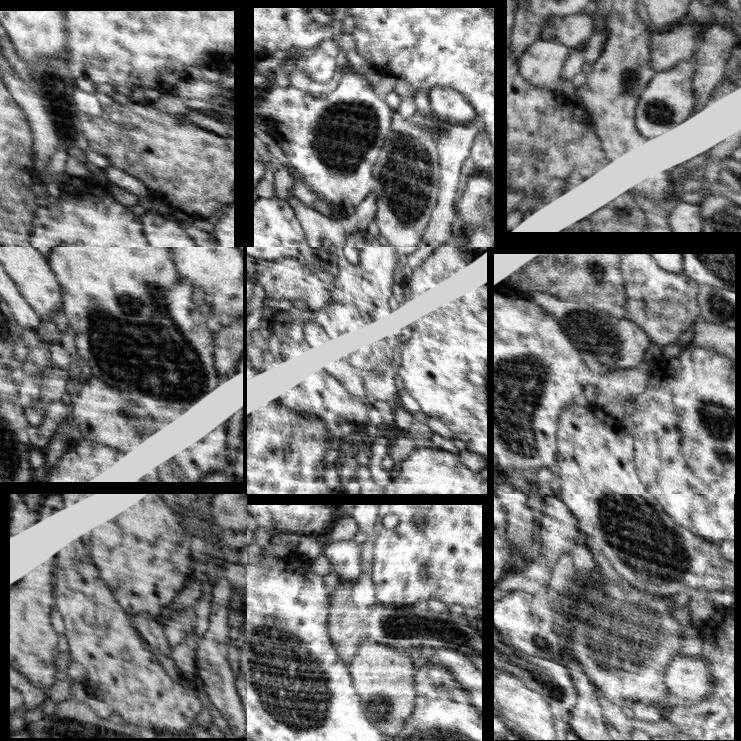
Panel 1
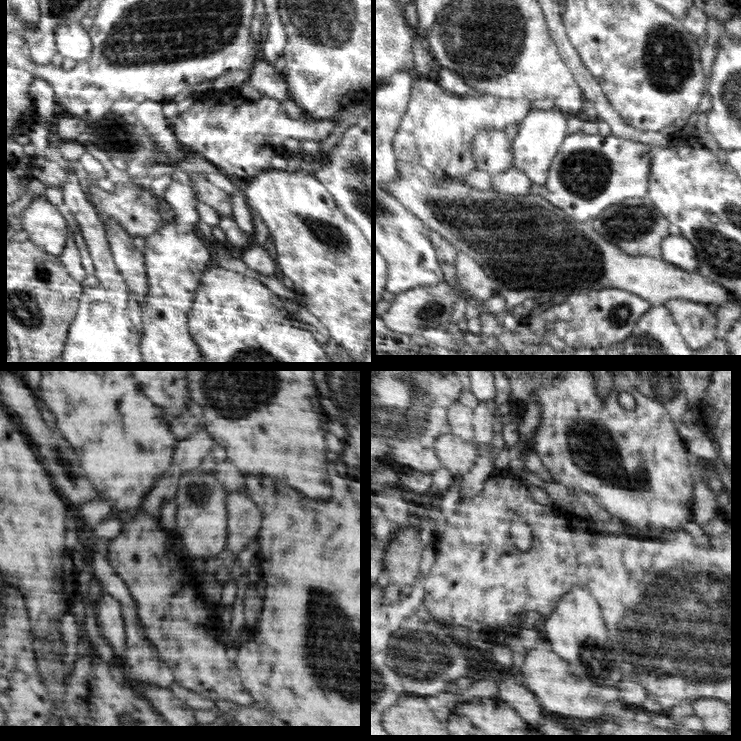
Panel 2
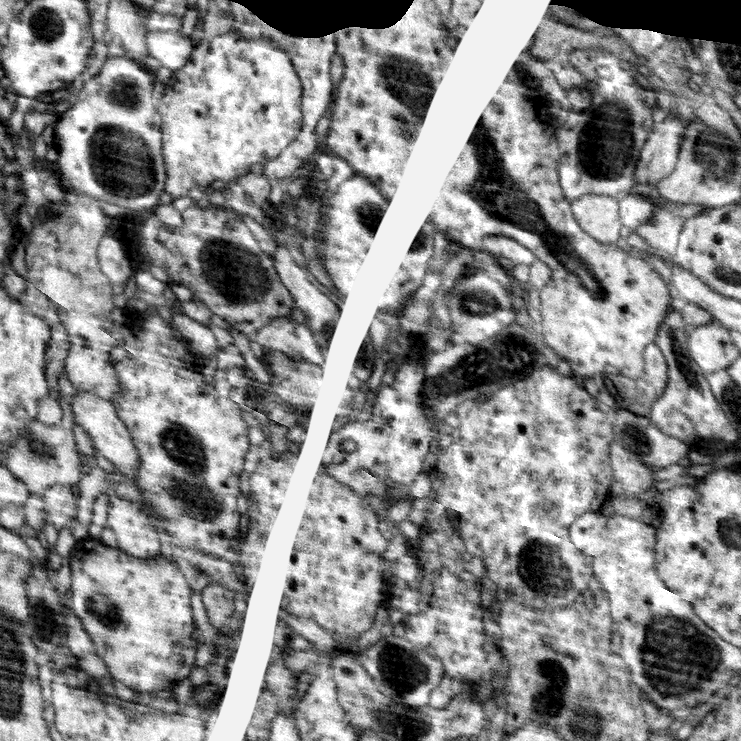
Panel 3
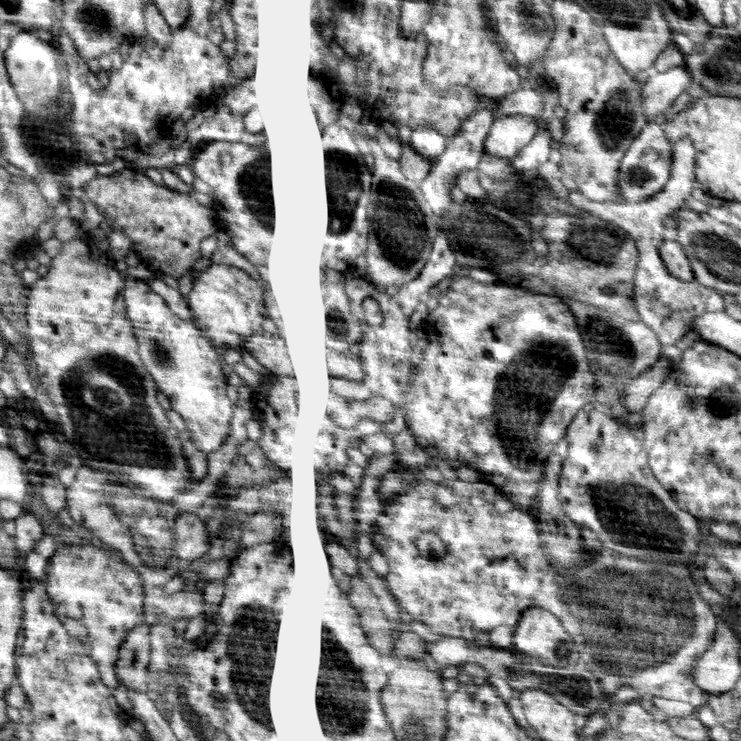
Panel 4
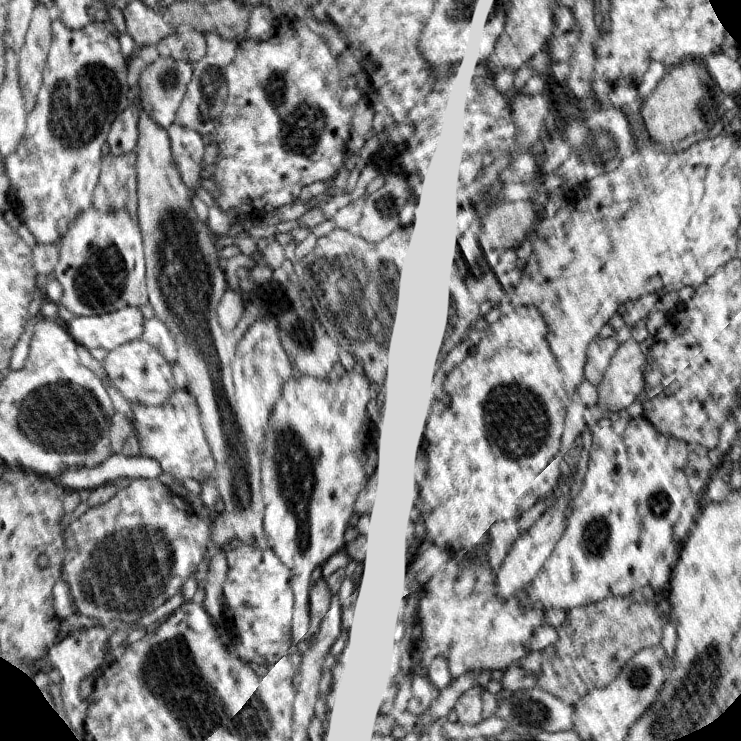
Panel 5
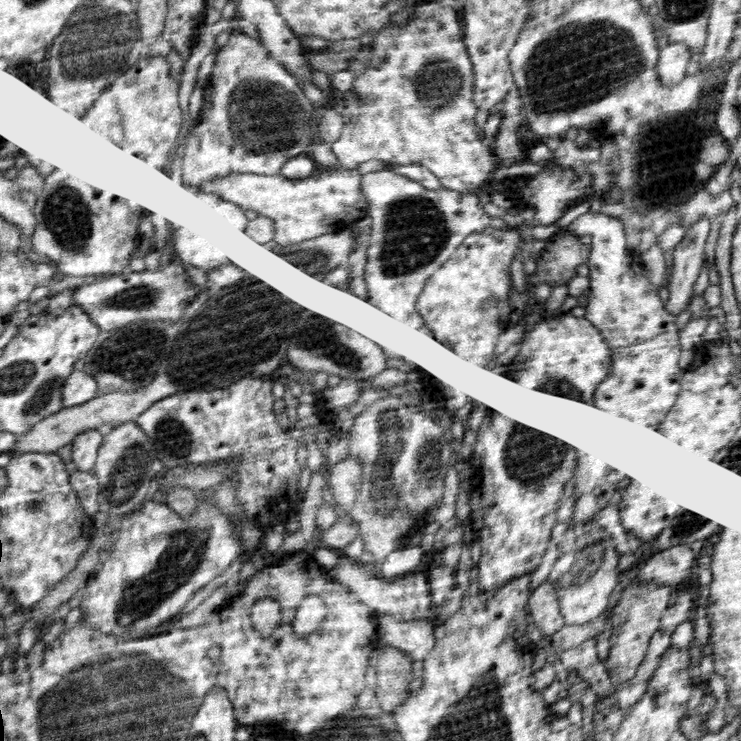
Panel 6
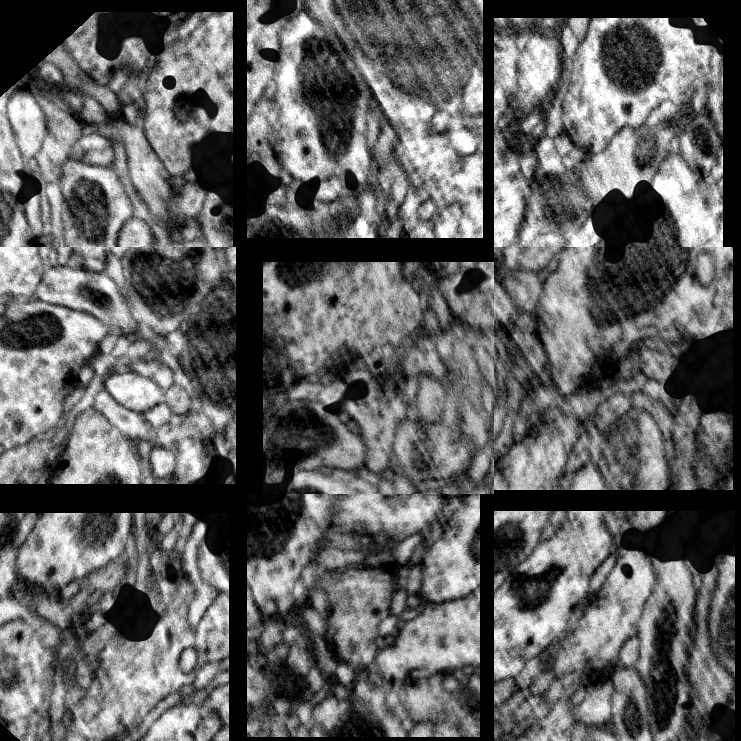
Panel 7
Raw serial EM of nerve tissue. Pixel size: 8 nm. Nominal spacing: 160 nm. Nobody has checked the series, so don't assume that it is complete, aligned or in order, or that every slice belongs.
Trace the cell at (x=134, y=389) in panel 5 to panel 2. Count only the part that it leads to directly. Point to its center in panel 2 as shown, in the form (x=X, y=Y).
(x=493, y=152)

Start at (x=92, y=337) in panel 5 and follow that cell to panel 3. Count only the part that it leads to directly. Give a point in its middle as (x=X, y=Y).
(x=598, y=214)

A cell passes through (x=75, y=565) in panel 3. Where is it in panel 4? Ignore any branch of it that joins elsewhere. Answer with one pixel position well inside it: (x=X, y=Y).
(x=96, y=595)

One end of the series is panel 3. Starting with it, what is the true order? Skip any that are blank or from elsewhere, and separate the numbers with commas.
3, 1, 4, 7, 6, 2, 5

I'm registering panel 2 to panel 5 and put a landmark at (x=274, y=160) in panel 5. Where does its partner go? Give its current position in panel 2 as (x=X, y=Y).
(x=565, y=402)

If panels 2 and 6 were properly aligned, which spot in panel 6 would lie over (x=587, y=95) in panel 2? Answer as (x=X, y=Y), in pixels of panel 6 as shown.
(x=154, y=226)

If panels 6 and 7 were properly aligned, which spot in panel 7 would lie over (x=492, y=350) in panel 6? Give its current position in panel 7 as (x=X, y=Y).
(x=418, y=521)

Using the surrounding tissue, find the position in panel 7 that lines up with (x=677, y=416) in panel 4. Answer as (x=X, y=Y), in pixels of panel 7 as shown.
(x=223, y=124)

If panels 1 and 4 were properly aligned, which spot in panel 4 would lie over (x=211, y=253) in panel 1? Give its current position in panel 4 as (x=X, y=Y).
(x=183, y=344)

